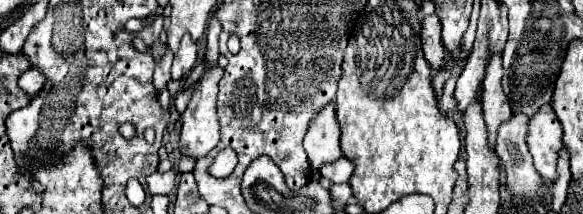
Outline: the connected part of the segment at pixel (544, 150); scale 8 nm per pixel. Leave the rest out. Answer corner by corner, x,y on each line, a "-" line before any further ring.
543,104
529,120
527,146
533,156
535,170
547,182
553,182
557,178
555,164
557,164
557,152
563,148
561,136
563,130
551,104

